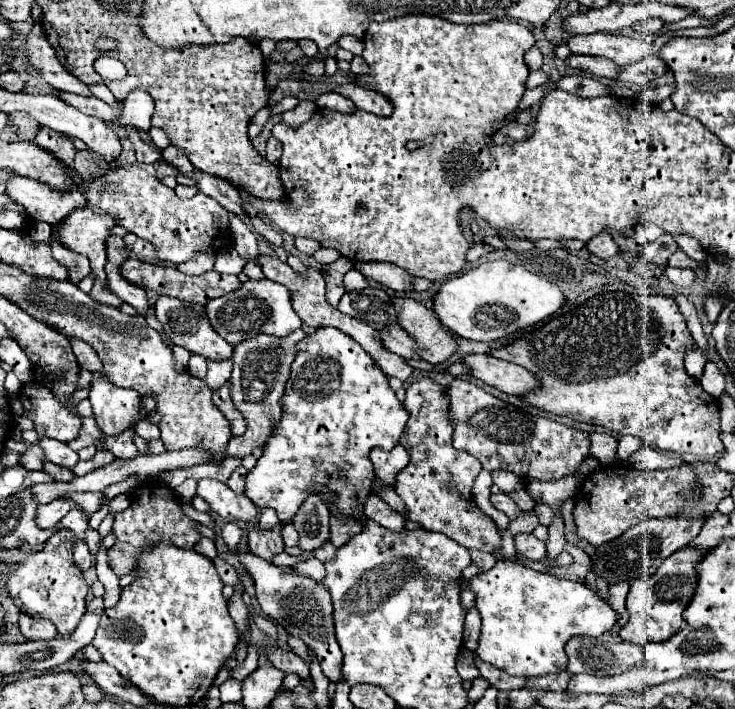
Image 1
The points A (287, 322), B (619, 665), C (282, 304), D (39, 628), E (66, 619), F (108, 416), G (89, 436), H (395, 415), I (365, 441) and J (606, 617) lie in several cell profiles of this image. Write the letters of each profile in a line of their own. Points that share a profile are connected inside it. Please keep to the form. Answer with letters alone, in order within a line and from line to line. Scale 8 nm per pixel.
A C
B
D
E
F
G
H I
J

